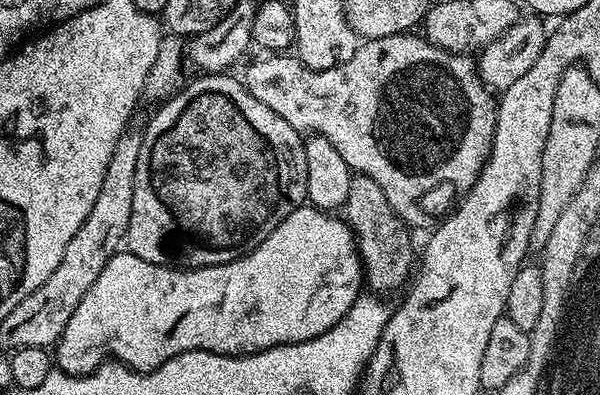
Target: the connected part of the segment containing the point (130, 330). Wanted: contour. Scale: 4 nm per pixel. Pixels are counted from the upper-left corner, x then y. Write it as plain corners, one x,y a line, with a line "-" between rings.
301,206
289,214
252,252
225,264
185,270
146,262
121,250
106,262
98,282
86,290
78,310
70,314
66,330
54,348
59,371
87,376
109,358
136,372
152,372
183,352
213,352
249,356
283,344
306,342
326,334
362,295
362,265
351,228
339,215
323,208

